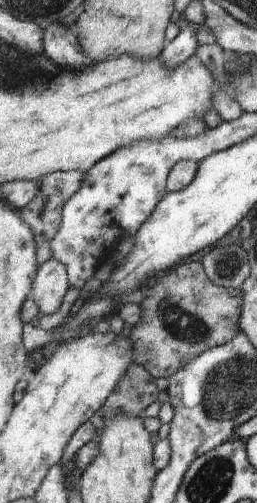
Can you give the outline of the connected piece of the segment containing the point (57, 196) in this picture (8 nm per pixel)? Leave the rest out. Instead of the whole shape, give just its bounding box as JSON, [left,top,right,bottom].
[19,171,86,249]

